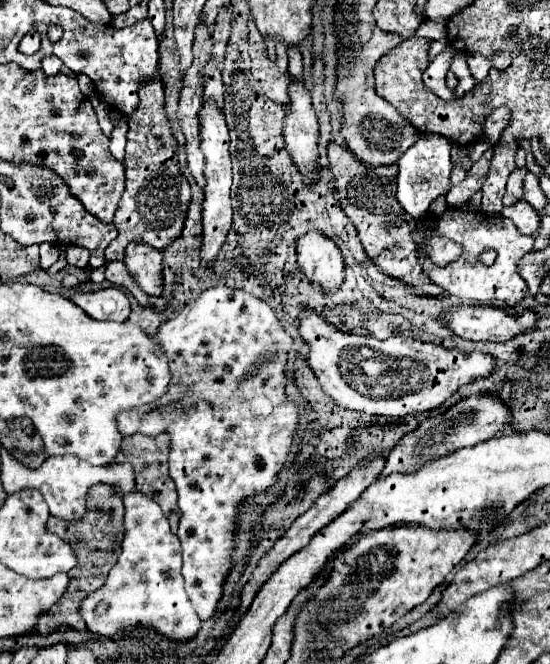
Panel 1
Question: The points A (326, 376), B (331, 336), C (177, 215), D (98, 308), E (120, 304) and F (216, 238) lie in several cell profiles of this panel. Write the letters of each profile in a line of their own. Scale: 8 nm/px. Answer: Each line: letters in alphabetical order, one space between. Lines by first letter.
A B
C
D E
F

